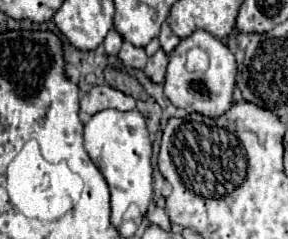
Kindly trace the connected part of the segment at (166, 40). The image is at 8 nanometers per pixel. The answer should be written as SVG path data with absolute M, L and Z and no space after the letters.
M163 23L163 25L161 25L161 33L159 33L159 41L161 41L161 49L163 49L165 53L169 53L181 39L171 31L169 23Z

